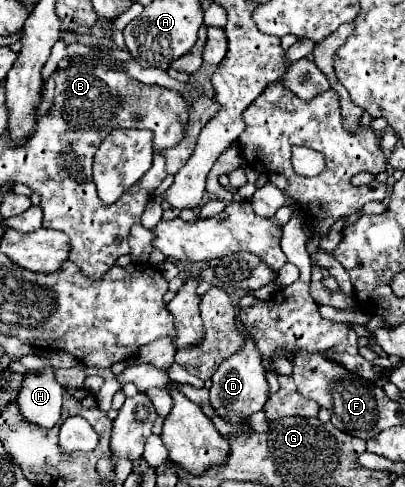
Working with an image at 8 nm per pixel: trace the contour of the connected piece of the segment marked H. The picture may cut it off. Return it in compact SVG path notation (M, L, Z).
M44 366L42 370L28 372L22 376L16 402L22 410L22 416L28 422L44 428L52 428L60 420L62 394L64 388L56 382L54 368Z

